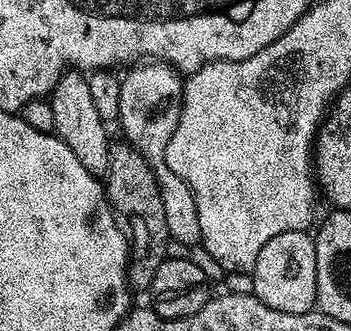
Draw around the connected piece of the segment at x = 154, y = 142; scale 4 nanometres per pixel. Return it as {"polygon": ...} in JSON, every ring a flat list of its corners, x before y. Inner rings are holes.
{"polygon":[[145,60,142,64,127,70,121,78,118,125,121,125,127,144,132,145,154,171,158,191,162,195,162,208,166,214,169,238,178,243,199,246,198,203,194,203,194,191,166,163,166,147,170,147,170,135,180,122,180,108,184,98,185,78,165,61],[180,200,180,201,176,201]]}

